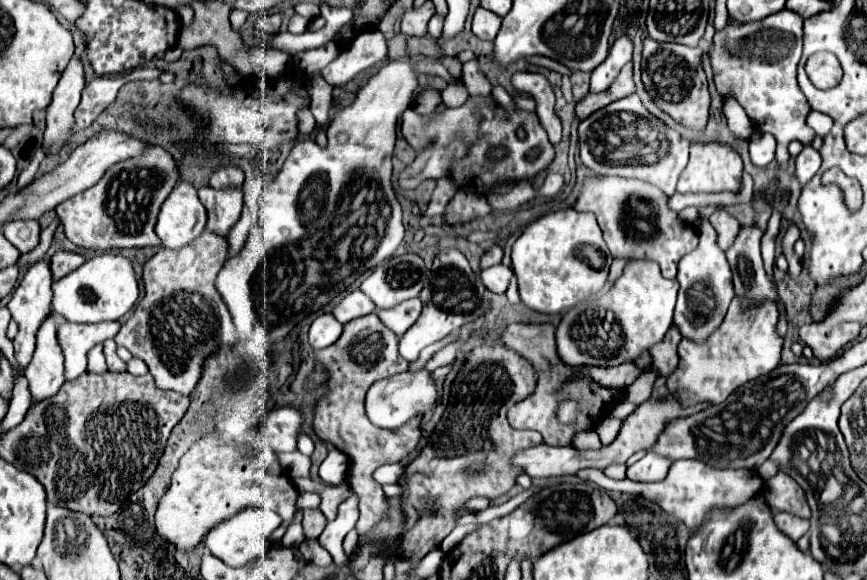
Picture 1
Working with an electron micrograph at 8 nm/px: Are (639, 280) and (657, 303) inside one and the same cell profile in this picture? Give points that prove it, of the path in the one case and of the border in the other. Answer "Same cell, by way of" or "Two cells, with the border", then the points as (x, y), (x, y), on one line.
Same cell, by way of (651, 289)

